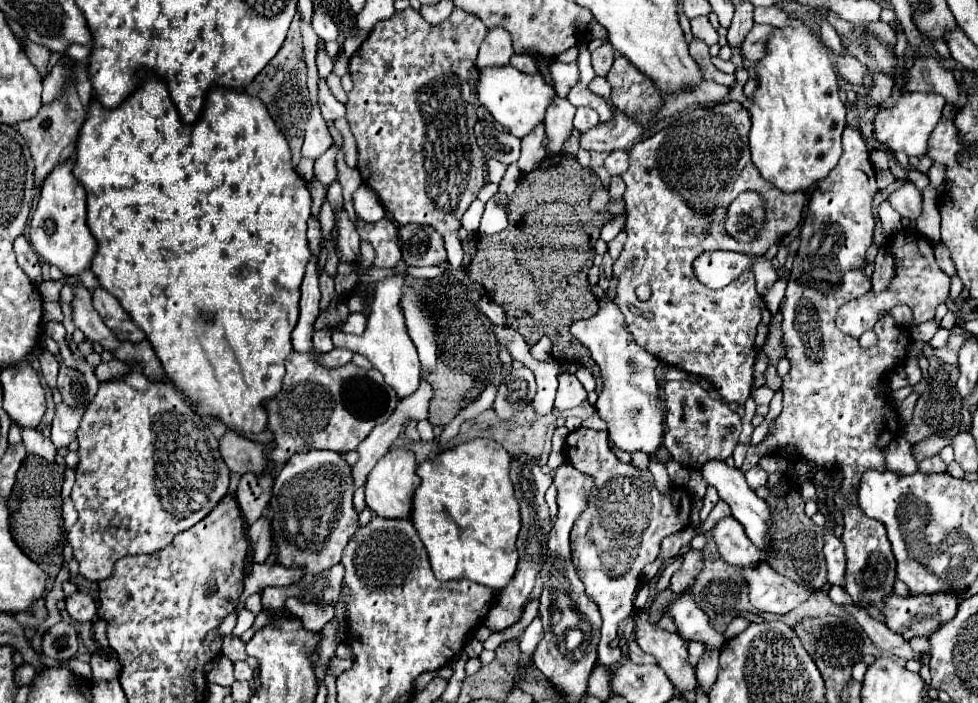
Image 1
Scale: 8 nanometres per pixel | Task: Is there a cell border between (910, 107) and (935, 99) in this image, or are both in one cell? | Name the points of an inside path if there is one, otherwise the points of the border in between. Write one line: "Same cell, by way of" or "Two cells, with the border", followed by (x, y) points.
Same cell, by way of (920, 98)

